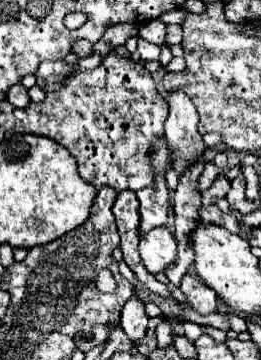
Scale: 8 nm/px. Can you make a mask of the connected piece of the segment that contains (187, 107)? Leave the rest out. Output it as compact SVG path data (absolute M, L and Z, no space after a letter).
M170 91L166 97L166 103L170 107L170 115L166 119L166 139L168 145L176 157L174 161L174 169L178 173L184 171L186 163L192 157L196 157L196 153L202 153L206 149L202 135L198 133L198 113L194 103L190 101L190 97L182 91Z

